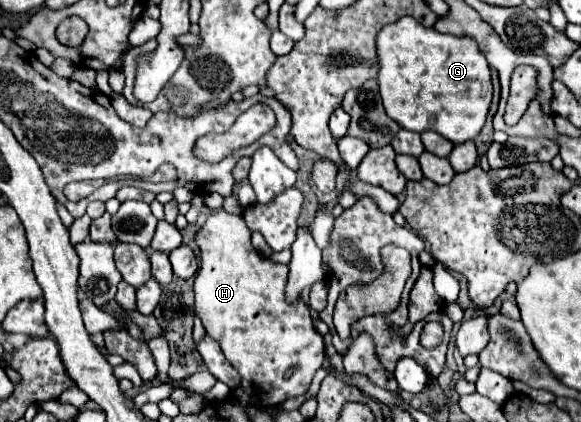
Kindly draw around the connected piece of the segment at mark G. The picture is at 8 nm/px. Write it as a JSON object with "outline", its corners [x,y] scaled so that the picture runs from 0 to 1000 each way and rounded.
{"outline":[[[697,38],[649,81],[652,223],[673,284],[707,313],[745,308],[780,341],[814,332],[838,280],[845,246],[842,152],[811,90],[787,90],[731,66]]]}

